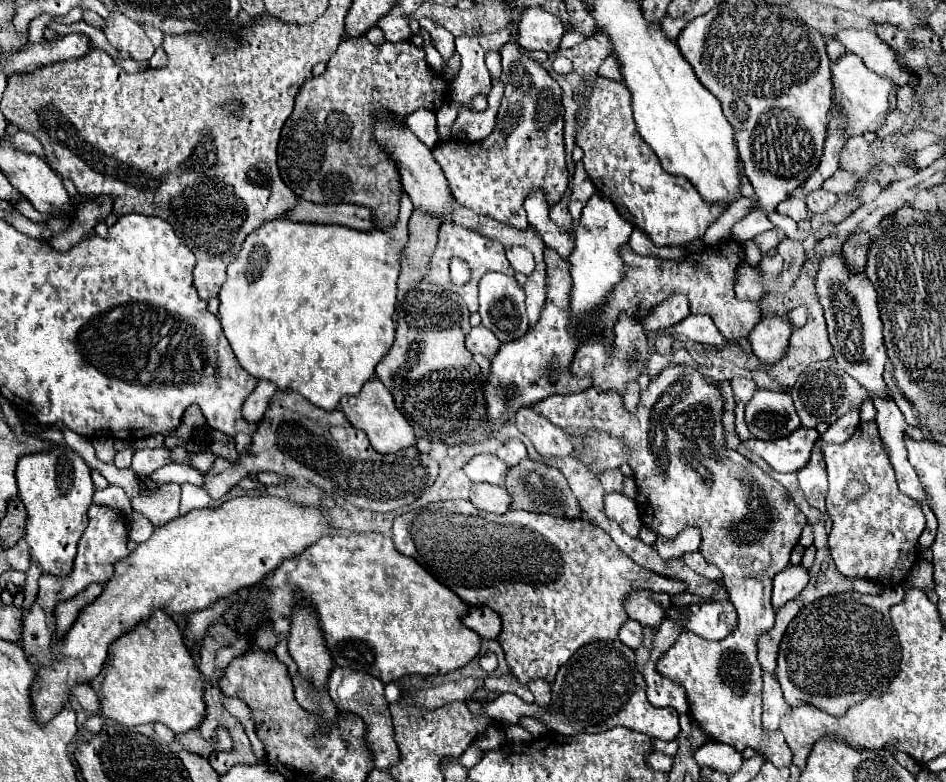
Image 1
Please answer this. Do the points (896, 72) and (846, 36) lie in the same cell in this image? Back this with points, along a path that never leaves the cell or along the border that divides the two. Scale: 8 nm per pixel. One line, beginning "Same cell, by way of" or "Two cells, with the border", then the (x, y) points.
Same cell, by way of (872, 47)

